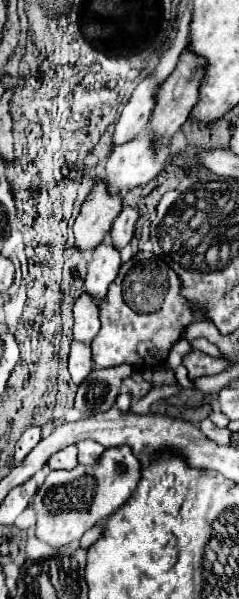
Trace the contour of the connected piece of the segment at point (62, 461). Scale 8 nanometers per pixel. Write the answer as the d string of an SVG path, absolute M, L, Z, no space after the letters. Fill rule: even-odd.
M69 445L67 449L61 449L49 459L51 469L73 469L77 465L77 447Z

